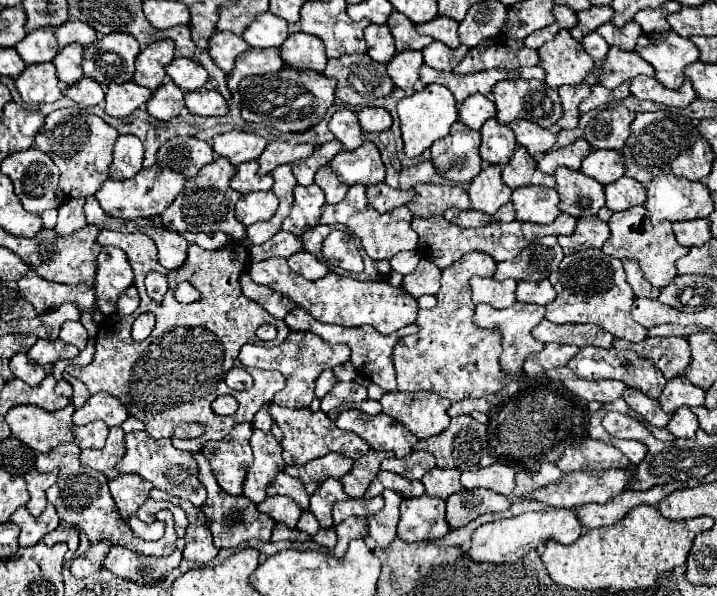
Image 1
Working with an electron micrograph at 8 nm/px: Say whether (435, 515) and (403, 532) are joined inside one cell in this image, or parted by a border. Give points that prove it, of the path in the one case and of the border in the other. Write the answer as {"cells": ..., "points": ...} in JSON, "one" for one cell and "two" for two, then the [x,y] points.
{"cells":"one","points":[[420,510]]}

